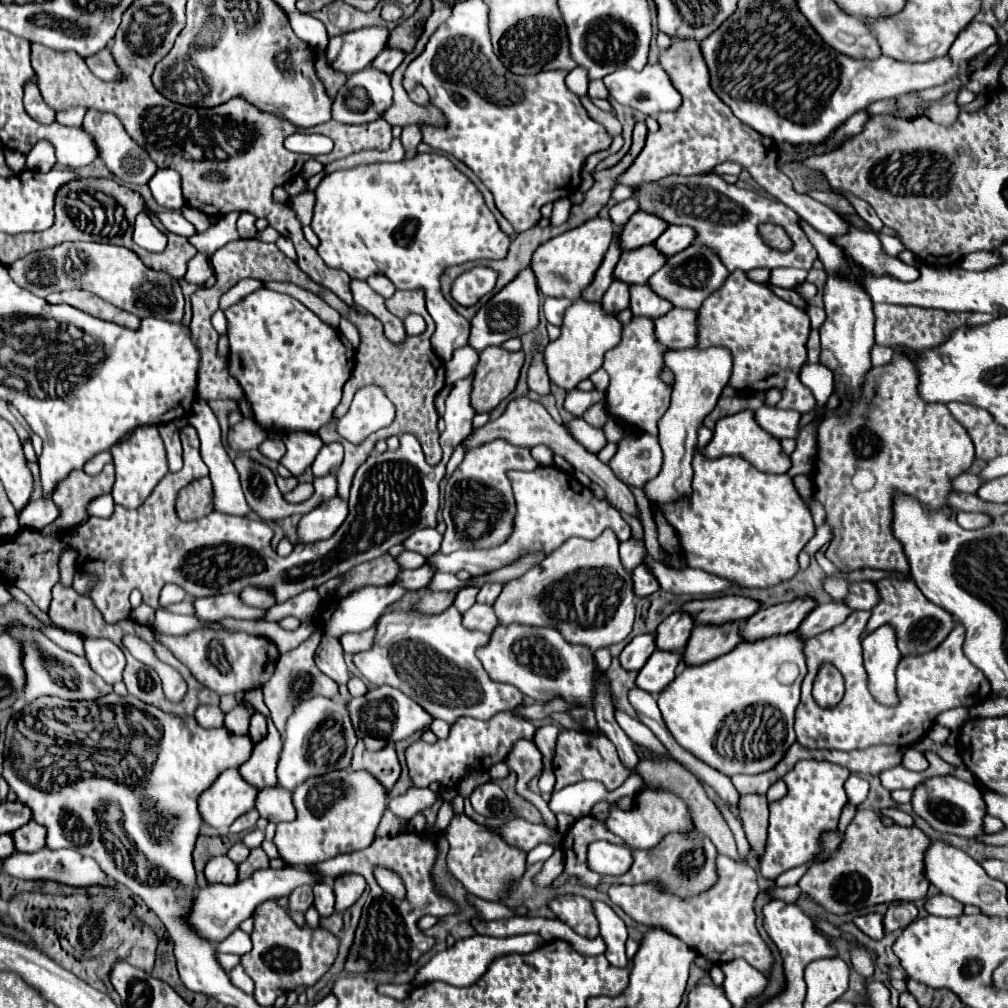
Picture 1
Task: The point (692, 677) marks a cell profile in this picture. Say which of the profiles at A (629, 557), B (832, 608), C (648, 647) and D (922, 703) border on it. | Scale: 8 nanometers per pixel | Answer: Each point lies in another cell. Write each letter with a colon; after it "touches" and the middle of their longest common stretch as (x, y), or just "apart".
A: apart
B: touches (800, 634)
C: apart
D: touches (800, 689)

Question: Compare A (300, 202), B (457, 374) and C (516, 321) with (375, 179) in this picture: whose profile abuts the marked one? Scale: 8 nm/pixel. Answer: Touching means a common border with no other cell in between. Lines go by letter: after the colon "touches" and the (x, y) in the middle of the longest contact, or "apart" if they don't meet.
A: touches (313, 208)
B: touches (454, 352)
C: touches (469, 332)

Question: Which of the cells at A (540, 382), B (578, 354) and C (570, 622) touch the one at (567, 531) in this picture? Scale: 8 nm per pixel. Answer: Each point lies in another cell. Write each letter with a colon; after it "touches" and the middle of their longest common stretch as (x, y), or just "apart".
A: apart
B: apart
C: touches (587, 538)

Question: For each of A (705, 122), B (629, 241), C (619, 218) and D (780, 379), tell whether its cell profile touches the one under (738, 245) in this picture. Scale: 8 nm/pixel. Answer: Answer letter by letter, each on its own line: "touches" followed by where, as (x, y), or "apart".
A: touches (674, 174)
B: touches (655, 213)
C: touches (638, 202)
D: touches (738, 269)

